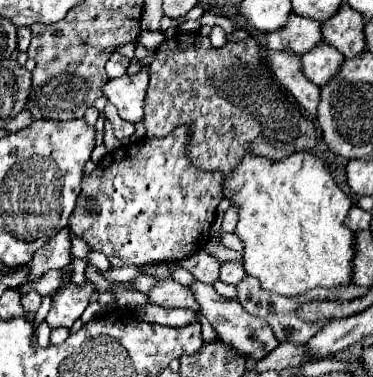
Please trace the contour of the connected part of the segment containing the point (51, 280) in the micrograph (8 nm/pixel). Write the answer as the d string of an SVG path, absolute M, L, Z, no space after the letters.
M58 269L58 271L48 271L48 275L44 275L44 277L40 277L36 283L26 283L26 285L22 285L18 291L20 291L20 295L24 295L24 293L28 293L30 289L34 289L34 291L38 291L40 295L50 295L60 283L62 283L62 269Z

